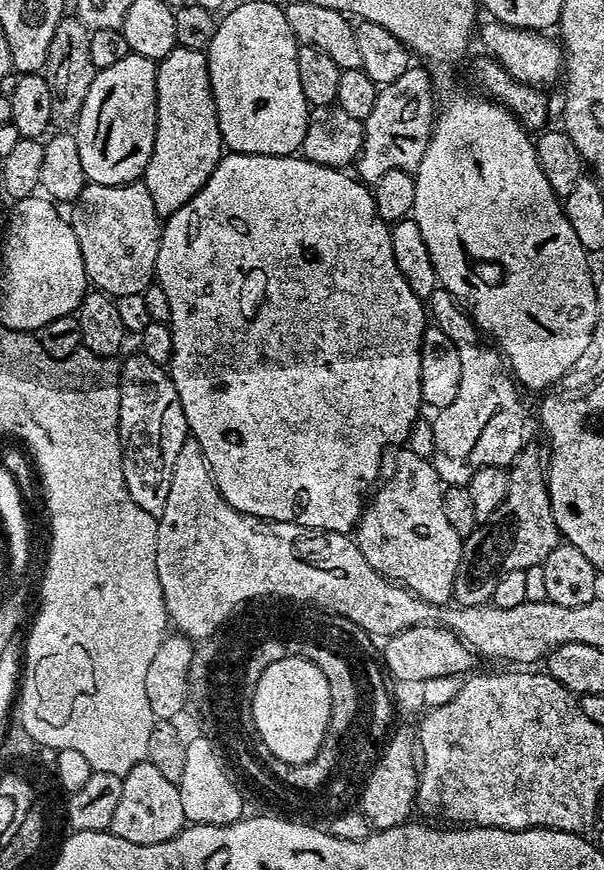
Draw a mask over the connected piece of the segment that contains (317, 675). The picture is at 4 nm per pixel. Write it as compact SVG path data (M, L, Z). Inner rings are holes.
M301 657L274 661L253 688L252 710L259 743L268 747L274 759L291 766L308 764L320 753L328 736L331 708L326 678L314 662Z

